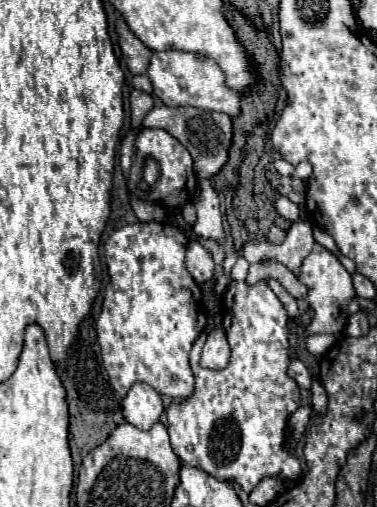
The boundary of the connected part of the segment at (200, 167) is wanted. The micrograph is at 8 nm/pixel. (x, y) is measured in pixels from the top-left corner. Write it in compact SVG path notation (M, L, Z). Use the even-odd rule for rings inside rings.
M159 105L153 107L147 117L143 119L143 127L159 127L171 133L181 145L191 153L195 161L195 173L199 179L211 179L221 171L221 167L229 159L229 147L233 141L233 123L231 117L225 113L203 111L195 107L167 107Z

